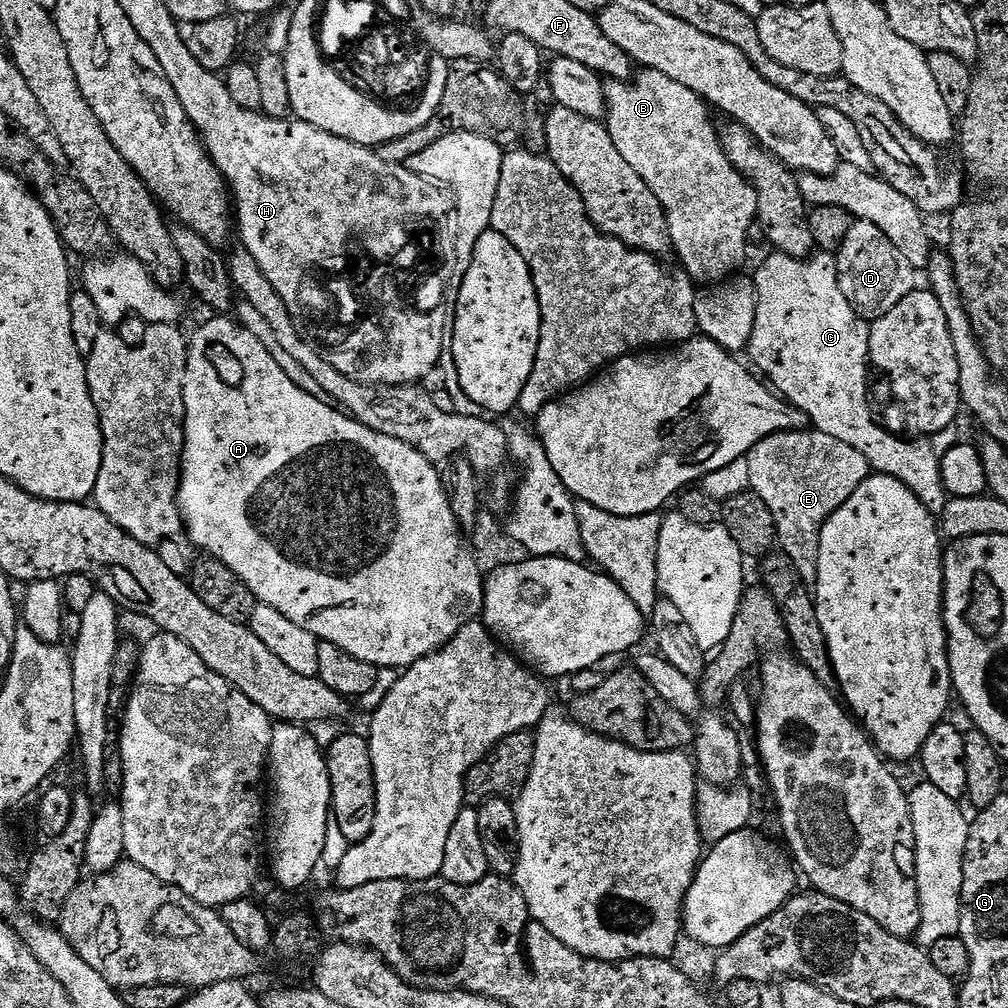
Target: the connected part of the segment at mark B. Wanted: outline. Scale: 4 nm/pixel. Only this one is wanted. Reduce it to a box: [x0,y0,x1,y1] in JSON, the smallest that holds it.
[604,68,756,286]

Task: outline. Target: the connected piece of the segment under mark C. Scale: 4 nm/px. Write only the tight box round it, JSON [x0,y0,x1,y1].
[746,251,960,514]

